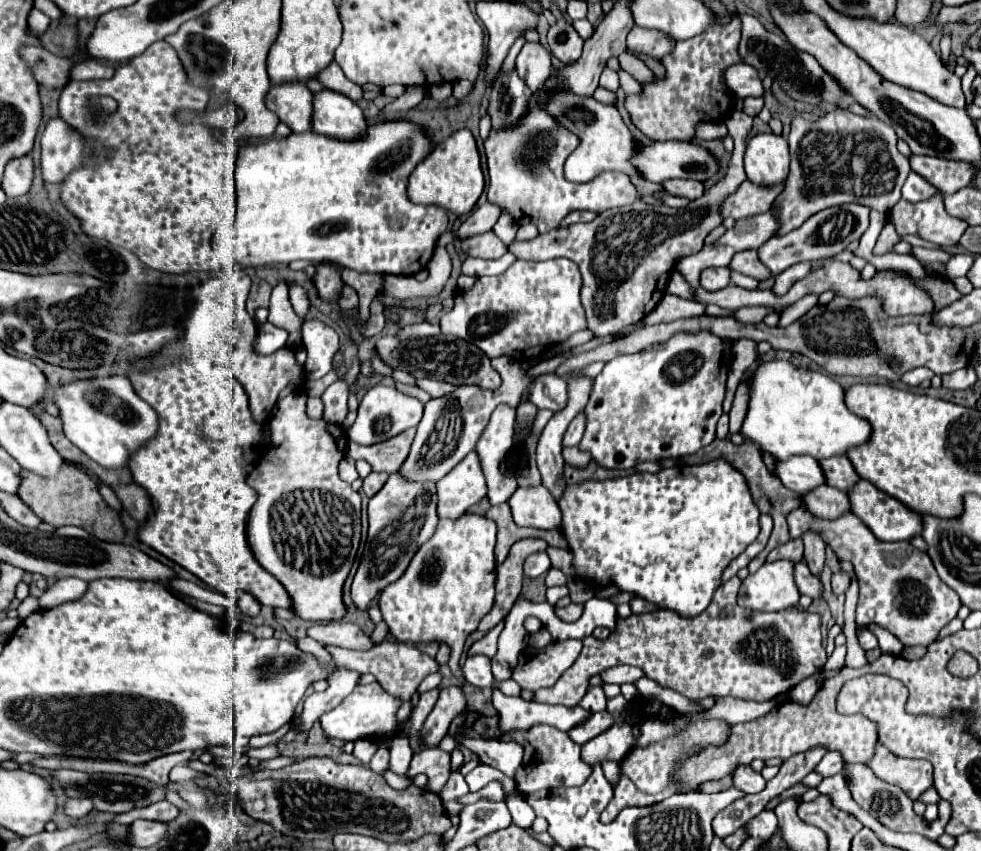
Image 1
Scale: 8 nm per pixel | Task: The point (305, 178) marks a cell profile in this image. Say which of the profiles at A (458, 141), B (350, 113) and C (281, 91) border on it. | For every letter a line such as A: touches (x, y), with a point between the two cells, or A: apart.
A: touches (407, 185)
B: touches (339, 139)
C: touches (301, 132)

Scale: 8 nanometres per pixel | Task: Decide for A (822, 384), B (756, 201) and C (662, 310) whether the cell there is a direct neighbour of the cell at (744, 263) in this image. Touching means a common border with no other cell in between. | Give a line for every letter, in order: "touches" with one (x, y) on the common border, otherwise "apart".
A: apart
B: apart
C: apart

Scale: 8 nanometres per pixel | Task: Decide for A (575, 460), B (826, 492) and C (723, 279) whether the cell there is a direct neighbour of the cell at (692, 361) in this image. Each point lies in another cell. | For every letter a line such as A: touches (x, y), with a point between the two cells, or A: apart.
A: touches (584, 452)
B: apart
C: apart

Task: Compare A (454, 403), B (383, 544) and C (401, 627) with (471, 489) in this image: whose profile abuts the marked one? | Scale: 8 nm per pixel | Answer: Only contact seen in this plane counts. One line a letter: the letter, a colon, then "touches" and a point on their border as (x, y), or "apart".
A: touches (454, 466)
B: touches (436, 502)
C: touches (455, 519)

